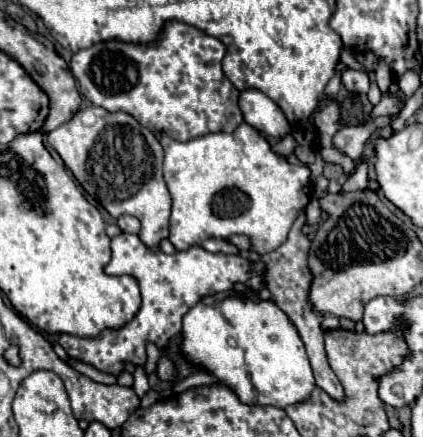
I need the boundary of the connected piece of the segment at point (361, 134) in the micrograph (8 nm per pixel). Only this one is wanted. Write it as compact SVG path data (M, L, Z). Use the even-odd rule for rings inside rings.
M379 116L367 126L345 126L337 132L337 136L333 138L333 144L349 158L359 158L363 152L363 144L367 144L371 134L387 124L391 124L391 116Z

